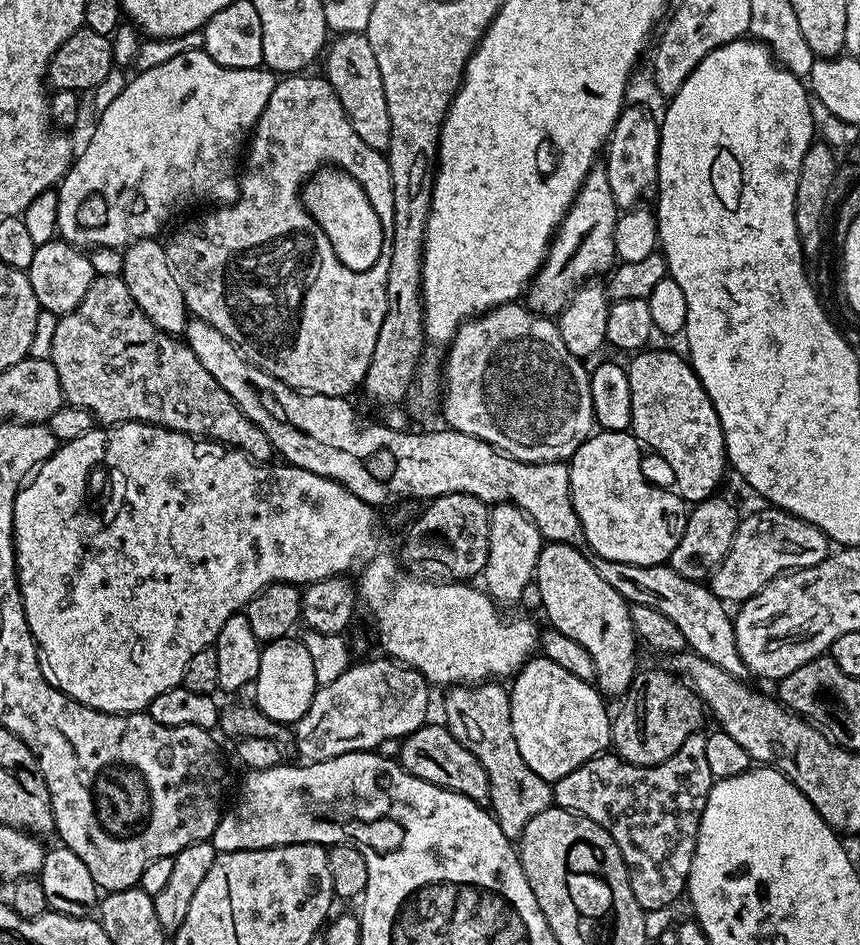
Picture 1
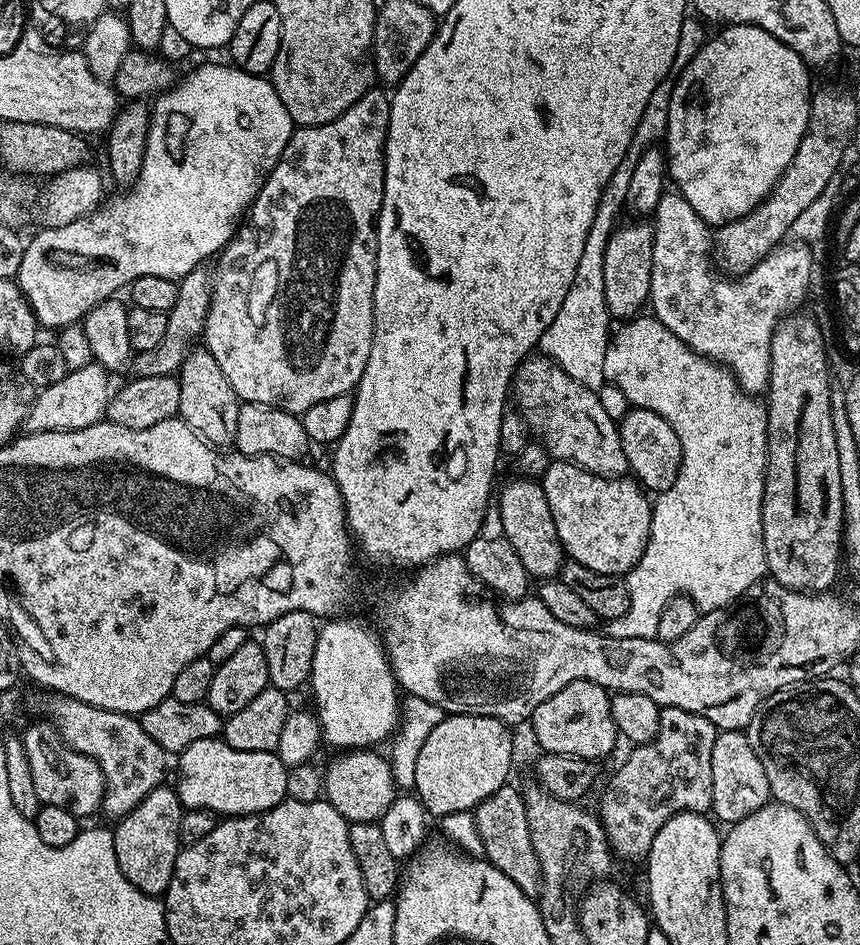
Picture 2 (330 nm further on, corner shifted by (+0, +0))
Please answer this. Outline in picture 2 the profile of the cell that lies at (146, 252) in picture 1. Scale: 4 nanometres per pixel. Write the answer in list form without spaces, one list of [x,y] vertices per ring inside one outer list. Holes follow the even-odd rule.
[[[203,346],[193,347],[182,362],[178,373],[180,381],[179,419],[189,424],[207,444],[221,450],[236,443],[238,428],[238,410],[242,403],[236,395],[234,386],[226,382],[226,374],[222,374],[218,362],[214,362],[214,354],[210,354]]]

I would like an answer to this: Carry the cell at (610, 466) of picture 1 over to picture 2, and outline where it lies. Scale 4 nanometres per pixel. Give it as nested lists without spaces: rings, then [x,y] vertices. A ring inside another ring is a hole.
[[[552,462],[543,474],[542,483],[546,502],[550,502],[550,514],[554,514],[554,526],[558,526],[558,538],[571,559],[590,566],[598,574],[623,577],[642,558],[642,550],[646,550],[650,538],[653,501],[635,479],[599,476],[576,464]]]

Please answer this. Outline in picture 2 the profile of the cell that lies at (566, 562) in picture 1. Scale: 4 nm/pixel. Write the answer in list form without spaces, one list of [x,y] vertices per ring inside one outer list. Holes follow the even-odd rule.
[[[512,478],[512,481],[505,486],[504,489],[499,489],[498,500],[500,496],[500,528],[499,531],[502,533],[503,539],[510,542],[510,546],[514,546],[514,554],[518,554],[518,559],[522,561],[522,566],[526,566],[529,577],[532,578],[556,578],[560,575],[560,567],[564,565],[566,559],[566,553],[562,542],[558,538],[558,526],[554,526],[554,514],[550,514],[550,502],[546,502],[546,494],[544,493],[543,483],[537,482],[532,478]]]

